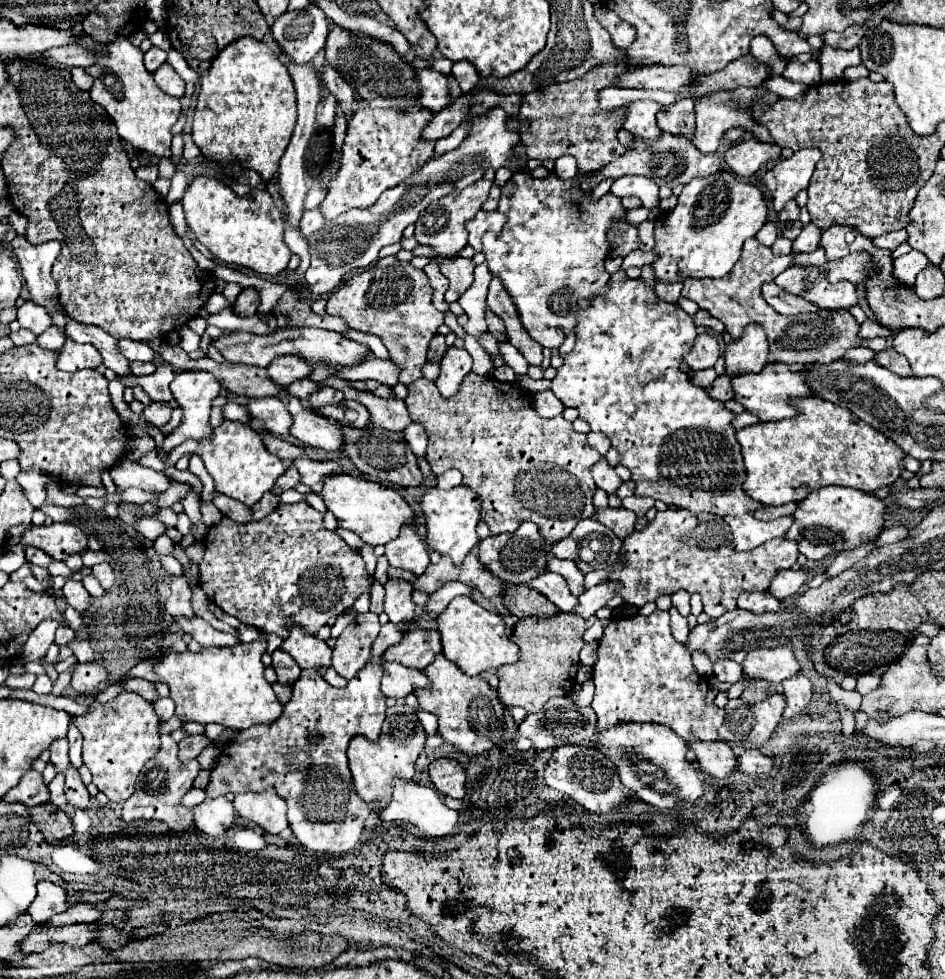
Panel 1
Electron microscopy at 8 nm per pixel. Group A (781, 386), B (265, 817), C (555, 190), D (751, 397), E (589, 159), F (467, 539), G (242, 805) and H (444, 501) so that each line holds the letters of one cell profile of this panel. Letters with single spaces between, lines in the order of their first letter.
A D
B G
C
E
F H

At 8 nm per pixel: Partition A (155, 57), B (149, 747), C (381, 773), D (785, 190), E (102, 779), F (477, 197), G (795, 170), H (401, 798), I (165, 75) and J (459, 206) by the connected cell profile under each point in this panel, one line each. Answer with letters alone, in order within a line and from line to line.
A
B E
C
D G
F J
H
I

